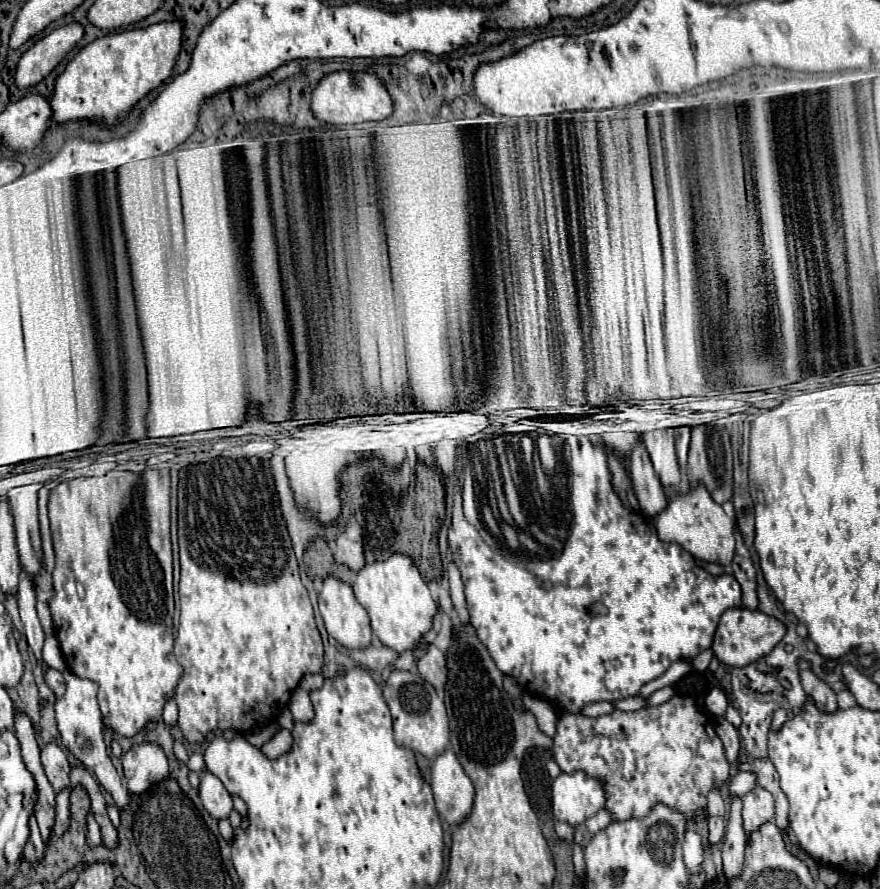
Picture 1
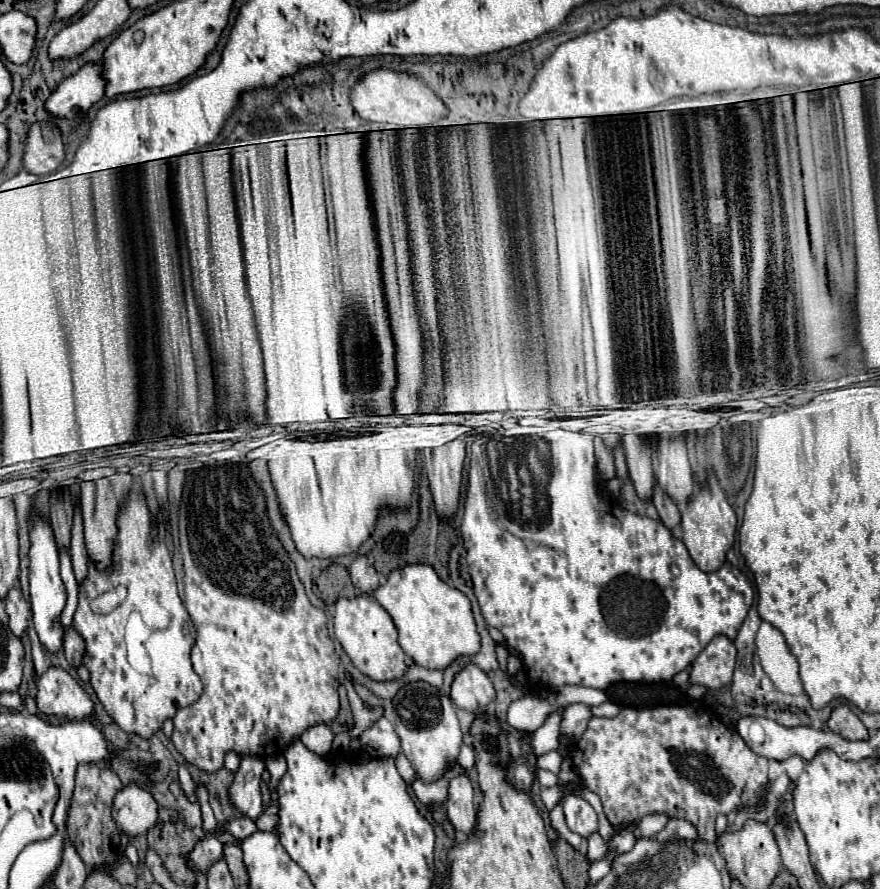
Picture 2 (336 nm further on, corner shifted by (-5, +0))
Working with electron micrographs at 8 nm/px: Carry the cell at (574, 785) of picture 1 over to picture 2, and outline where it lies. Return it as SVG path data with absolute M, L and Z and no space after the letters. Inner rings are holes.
M575 794L567 796L563 802L563 810L565 810L565 820L569 830L577 832L583 838L589 838L591 834L597 832L597 814L593 806L581 796Z

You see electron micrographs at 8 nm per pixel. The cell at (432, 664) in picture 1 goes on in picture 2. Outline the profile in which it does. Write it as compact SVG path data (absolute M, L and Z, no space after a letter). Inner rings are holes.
M467 664L453 680L451 700L457 708L481 714L495 700L493 682L481 668L477 668L475 664Z

